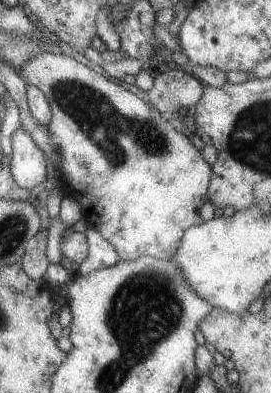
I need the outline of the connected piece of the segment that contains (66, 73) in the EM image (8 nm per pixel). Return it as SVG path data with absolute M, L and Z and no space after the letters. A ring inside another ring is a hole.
M43 51L42 53L30 56L16 72L27 83L37 85L37 88L40 88L45 93L51 105L52 117L47 126L51 133L53 146L58 154L58 162L53 163L55 173L51 175L51 180L52 178L57 178L61 195L76 200L80 204L82 216L87 220L87 224L95 225L101 236L116 248L119 260L132 261L139 257L153 257L165 260L173 257L184 232L190 226L203 223L199 210L208 200L207 188L210 183L212 170L211 165L203 159L201 151L191 143L189 137L178 132L173 125L167 122L167 116L161 114L154 106L151 106L146 99L141 99L139 96L130 93L119 82L113 82L111 78L106 78L71 56Z

